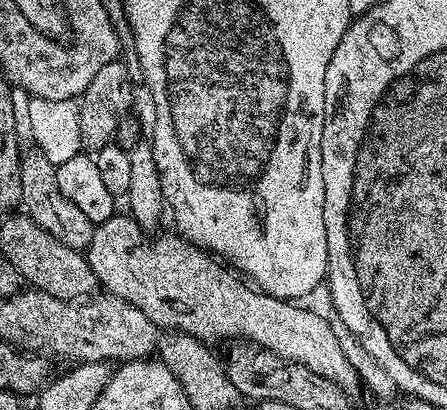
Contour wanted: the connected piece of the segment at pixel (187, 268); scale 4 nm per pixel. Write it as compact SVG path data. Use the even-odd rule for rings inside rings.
M114 215L110 219L106 219L101 225L96 226L92 241L89 243L86 250L88 259L88 266L94 271L99 288L107 291L111 296L122 299L126 303L130 303L130 307L138 307L138 311L142 311L142 315L146 315L146 319L150 319L150 323L154 323L157 330L172 330L176 333L185 333L188 336L193 336L194 339L207 343L215 343L214 341L228 341L227 343L235 342L239 339L244 343L255 343L261 349L270 351L274 355L278 355L284 361L293 365L301 365L310 371L314 371L316 375L322 375L322 379L330 379L339 389L344 390L345 393L355 394L356 387L358 388L358 378L354 367L350 365L349 360L343 355L341 344L338 343L337 336L331 330L331 320L328 317L324 318L322 314L315 313L312 309L303 309L303 304L293 303L291 300L283 297L271 297L268 293L261 293L259 289L253 287L241 274L233 271L223 260L217 259L213 254L200 249L196 245L191 245L187 239L177 235L175 232L169 231L164 233L161 237L152 238L146 230L131 217L131 215Z

